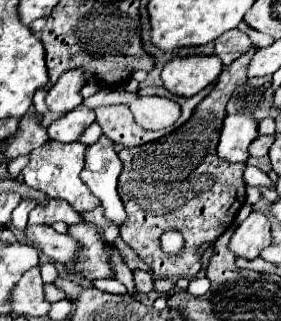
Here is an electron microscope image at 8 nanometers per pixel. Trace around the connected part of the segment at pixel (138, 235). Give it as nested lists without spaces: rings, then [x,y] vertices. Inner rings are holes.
[[[253,51],[225,67],[215,87],[195,107],[191,119],[177,131],[119,153],[123,171],[119,175],[117,191],[127,211],[127,219],[121,225],[121,237],[151,267],[151,271],[163,279],[195,277],[201,271],[201,253],[197,249],[205,243],[211,245],[219,235],[223,235],[243,207],[246,165],[233,165],[219,159],[217,143],[227,115],[225,105],[231,99],[231,93],[247,81],[245,65],[249,65],[251,57]],[[161,229],[177,229],[183,233],[185,245],[179,253],[163,253],[159,243]]]

